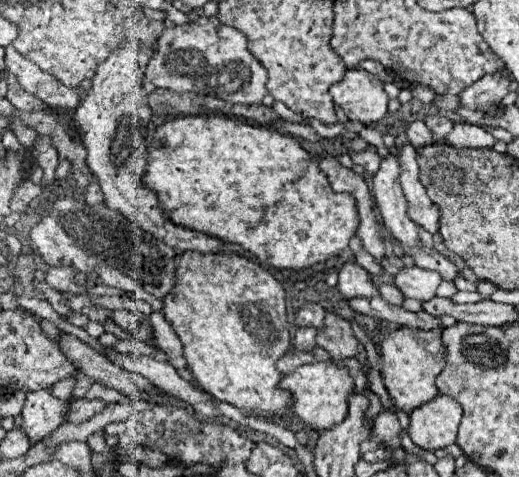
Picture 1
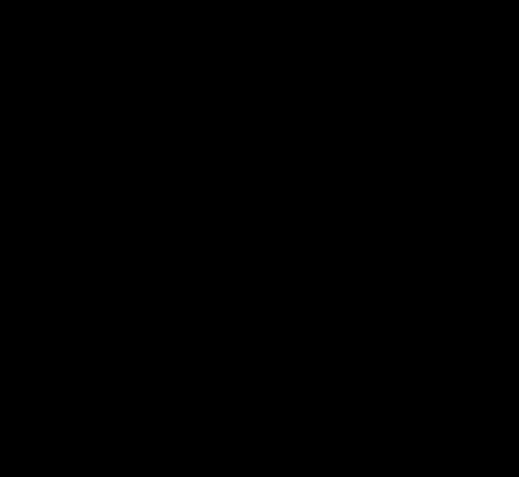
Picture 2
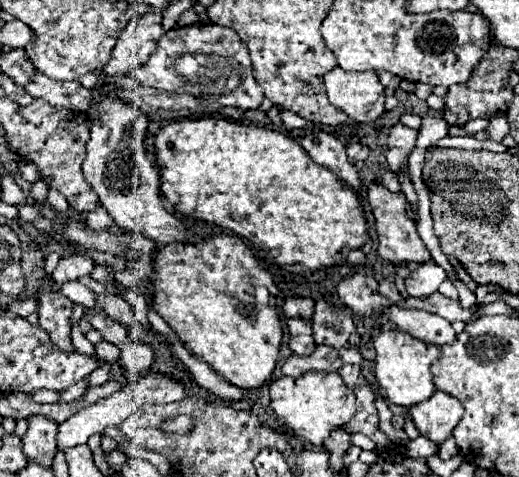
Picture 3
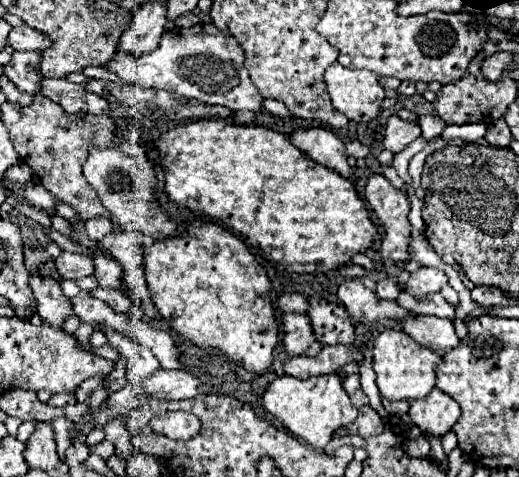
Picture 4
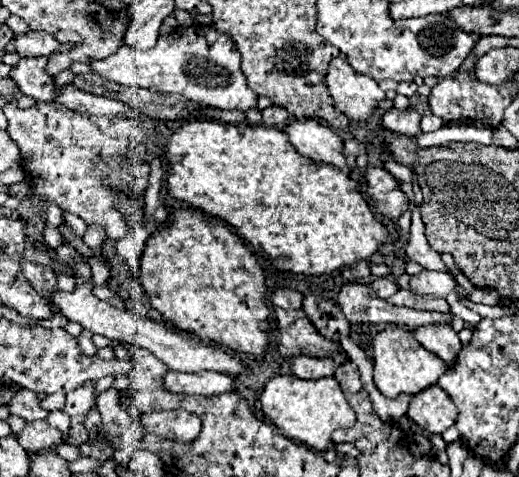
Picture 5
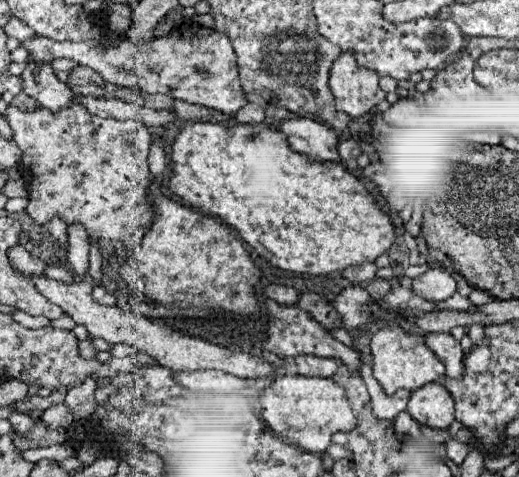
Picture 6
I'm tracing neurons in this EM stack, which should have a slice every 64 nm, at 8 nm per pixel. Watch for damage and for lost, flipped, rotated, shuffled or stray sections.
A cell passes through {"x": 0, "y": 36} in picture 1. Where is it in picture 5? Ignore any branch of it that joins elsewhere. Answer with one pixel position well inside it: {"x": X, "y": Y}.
{"x": 34, "y": 44}

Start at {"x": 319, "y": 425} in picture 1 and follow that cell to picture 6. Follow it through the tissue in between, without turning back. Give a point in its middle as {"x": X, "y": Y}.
{"x": 307, "y": 410}

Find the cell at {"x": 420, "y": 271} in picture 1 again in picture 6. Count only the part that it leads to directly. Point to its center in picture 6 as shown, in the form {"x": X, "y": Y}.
{"x": 436, "y": 286}

